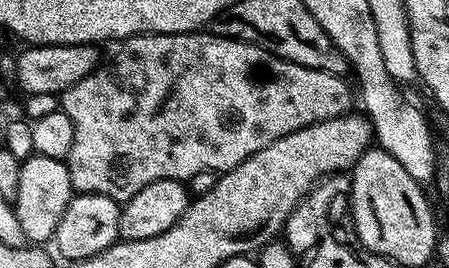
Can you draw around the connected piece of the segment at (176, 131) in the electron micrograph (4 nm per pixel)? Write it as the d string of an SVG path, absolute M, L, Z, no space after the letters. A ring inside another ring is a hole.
M197 31L195 33L142 33L139 37L127 38L119 46L116 58L107 65L97 65L95 71L86 75L86 79L78 79L66 90L59 94L58 105L74 123L74 144L70 147L70 155L66 159L70 171L70 183L76 193L97 193L106 195L118 202L129 201L142 187L150 187L158 179L174 179L188 182L191 177L199 173L227 173L229 169L238 167L250 155L262 151L262 147L270 147L282 135L290 135L290 131L298 131L302 127L310 127L314 123L322 123L326 119L342 117L354 105L354 89L347 85L344 77L330 75L330 71L318 71L314 67L302 67L298 63L290 63L262 47L249 41L239 41L233 37L222 37L211 31Z

